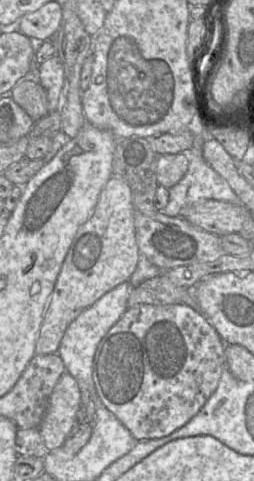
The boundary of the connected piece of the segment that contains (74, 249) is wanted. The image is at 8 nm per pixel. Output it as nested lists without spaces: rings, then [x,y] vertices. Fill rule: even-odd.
[[[112,176],[102,189],[93,213],[79,228],[68,250],[44,311],[35,354],[57,353],[68,325],[105,293],[129,281],[140,256],[131,188],[125,179]]]

